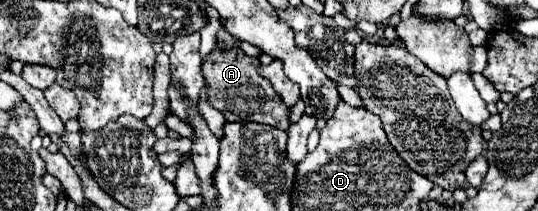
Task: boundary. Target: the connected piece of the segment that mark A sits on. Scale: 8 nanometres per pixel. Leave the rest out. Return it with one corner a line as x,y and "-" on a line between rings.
233,47
231,53
211,51
203,59
203,75
207,83
207,99
211,107
221,111
227,121
255,121
265,123
277,129
289,129
289,109
279,101
271,83
259,77
259,59
247,57
239,47

